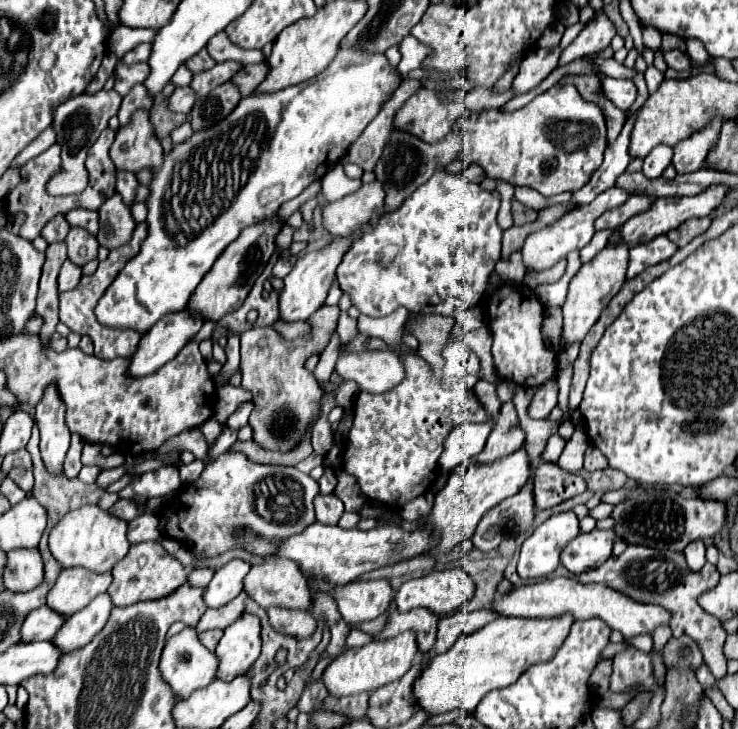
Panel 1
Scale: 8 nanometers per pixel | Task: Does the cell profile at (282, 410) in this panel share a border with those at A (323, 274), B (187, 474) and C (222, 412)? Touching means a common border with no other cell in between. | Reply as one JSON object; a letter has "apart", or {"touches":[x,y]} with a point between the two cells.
{"A":{"touches":[315,312]},"B":"apart","C":{"touches":[249,391]}}

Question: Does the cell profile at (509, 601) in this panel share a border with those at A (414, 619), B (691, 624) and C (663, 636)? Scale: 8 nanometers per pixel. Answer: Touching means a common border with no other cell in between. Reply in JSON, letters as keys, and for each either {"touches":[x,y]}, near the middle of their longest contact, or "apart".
{"A":"apart","B":{"touches":[628,596]},"C":{"touches":[658,626]}}

